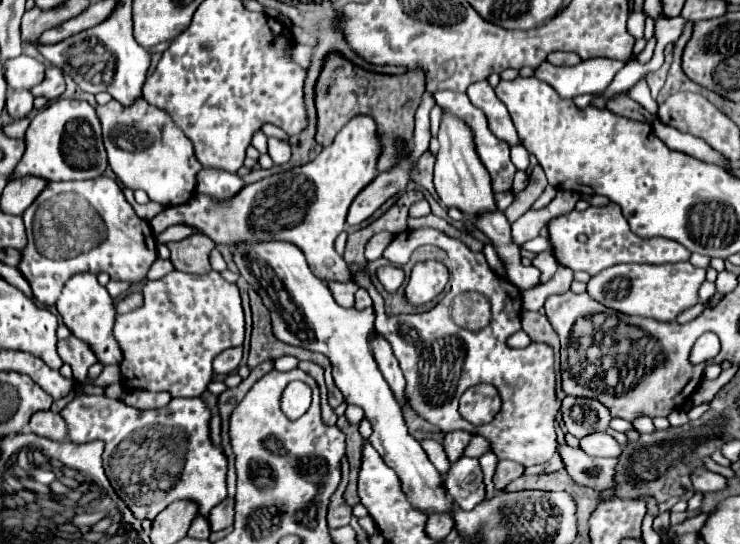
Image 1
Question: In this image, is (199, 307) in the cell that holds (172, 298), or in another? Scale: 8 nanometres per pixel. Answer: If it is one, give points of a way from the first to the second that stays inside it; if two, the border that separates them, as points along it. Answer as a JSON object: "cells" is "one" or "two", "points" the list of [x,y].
{"cells":"one","points":[[184,309]]}

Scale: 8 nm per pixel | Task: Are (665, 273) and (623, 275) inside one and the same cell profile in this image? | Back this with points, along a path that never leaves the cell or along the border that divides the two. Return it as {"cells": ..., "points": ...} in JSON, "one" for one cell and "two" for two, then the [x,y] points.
{"cells":"one","points":[[644,274]]}

